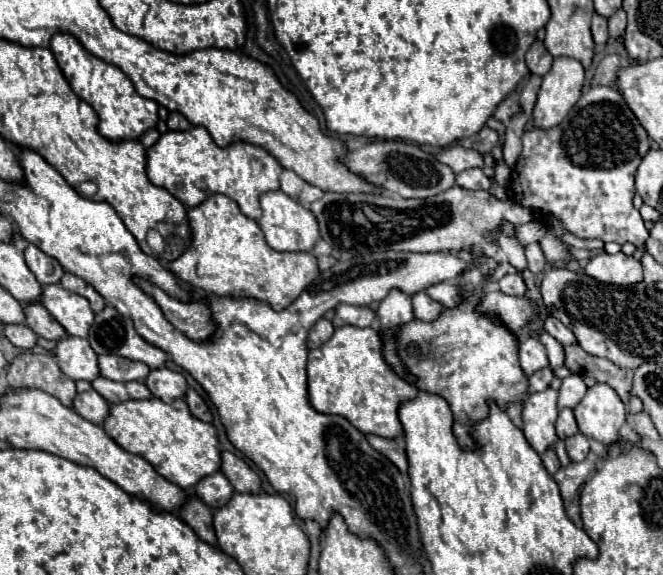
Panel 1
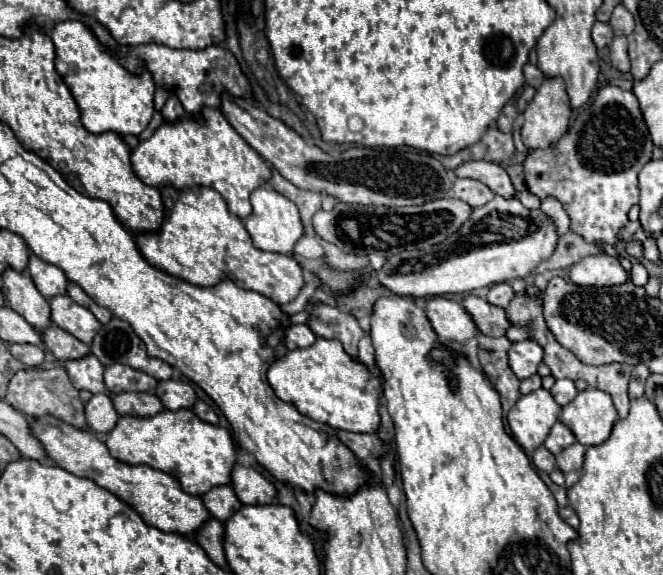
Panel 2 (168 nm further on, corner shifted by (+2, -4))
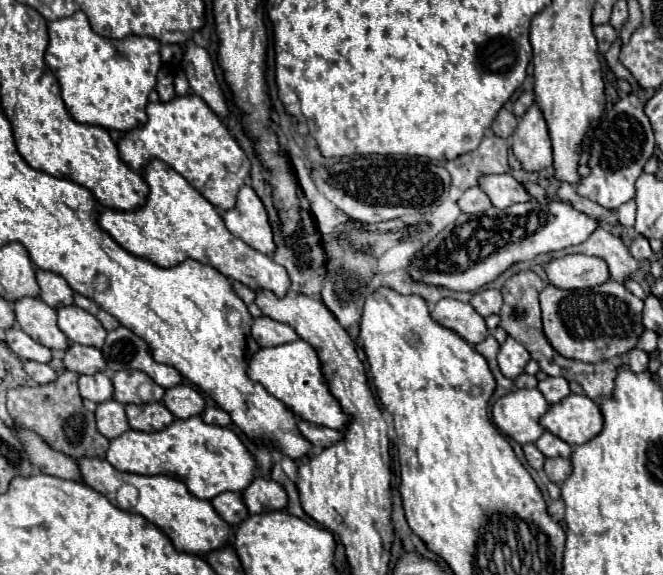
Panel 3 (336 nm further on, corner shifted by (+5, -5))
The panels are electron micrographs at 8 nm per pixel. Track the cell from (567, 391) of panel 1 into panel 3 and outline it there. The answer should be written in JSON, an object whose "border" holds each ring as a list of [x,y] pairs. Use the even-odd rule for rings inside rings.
{"border":[[[546,377],[544,381],[538,383],[538,391],[544,395],[544,399],[554,405],[558,401],[562,401],[564,397],[570,395],[570,389],[568,389],[568,381],[566,379],[560,379],[560,377]]]}

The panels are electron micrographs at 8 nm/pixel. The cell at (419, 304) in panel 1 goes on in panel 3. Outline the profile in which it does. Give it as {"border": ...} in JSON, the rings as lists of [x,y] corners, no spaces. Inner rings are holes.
{"border":[[[448,297],[448,299],[440,299],[440,303],[432,305],[430,313],[438,323],[456,331],[470,345],[482,343],[488,335],[488,327],[484,325],[484,319],[474,311],[474,307],[470,303],[462,303],[462,301]]]}

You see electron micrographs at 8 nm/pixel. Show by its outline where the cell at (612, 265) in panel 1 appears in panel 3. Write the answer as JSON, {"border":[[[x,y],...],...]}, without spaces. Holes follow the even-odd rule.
{"border":[[[564,255],[544,265],[546,281],[558,289],[586,289],[608,281],[608,267],[588,255]]]}

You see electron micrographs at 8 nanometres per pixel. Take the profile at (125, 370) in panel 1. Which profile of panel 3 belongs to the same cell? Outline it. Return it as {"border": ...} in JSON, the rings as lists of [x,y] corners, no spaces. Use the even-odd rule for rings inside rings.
{"border":[[[122,369],[114,373],[112,381],[114,381],[114,399],[122,405],[130,403],[142,405],[152,401],[162,401],[166,391],[142,371],[132,371],[132,369]]]}

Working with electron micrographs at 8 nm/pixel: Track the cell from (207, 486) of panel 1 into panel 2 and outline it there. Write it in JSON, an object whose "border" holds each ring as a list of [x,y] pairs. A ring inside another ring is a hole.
{"border":[[[215,486],[209,492],[205,492],[201,496],[205,508],[209,510],[209,514],[221,522],[225,522],[235,510],[239,510],[241,502],[235,496],[231,486]]]}

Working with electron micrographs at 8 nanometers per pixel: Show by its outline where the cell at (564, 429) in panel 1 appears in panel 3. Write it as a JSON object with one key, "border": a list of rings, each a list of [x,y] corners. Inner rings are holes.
{"border":[[[544,431],[544,435],[536,441],[536,447],[540,449],[540,453],[544,457],[564,457],[568,459],[572,453],[572,447],[568,443],[564,443],[562,439],[558,439],[556,435]]]}

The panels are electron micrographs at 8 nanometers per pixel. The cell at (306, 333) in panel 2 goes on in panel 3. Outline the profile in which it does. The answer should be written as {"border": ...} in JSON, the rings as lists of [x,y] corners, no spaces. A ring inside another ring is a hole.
{"border":[[[258,317],[252,323],[252,337],[260,347],[274,347],[280,343],[290,343],[296,341],[298,335],[296,331],[292,331],[292,327],[288,327],[286,323],[274,321],[270,317]]]}

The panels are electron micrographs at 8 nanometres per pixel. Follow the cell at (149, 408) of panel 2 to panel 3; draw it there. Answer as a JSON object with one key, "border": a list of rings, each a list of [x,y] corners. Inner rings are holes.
{"border":[[[146,403],[146,405],[128,405],[126,407],[130,427],[134,431],[162,431],[174,421],[174,415],[162,403]]]}

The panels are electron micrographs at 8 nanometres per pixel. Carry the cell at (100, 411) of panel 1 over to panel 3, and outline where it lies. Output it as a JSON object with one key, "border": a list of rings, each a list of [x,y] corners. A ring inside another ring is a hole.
{"border":[[[114,399],[100,403],[96,409],[96,425],[98,425],[98,431],[106,439],[120,437],[122,433],[126,433],[130,429],[128,417],[126,417],[126,407]]]}

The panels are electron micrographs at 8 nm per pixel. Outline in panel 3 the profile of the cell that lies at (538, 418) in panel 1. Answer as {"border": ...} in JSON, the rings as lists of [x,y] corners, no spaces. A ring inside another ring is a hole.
{"border":[[[516,389],[492,405],[492,421],[504,435],[512,437],[520,445],[534,443],[544,433],[540,417],[546,409],[548,403],[540,391]]]}

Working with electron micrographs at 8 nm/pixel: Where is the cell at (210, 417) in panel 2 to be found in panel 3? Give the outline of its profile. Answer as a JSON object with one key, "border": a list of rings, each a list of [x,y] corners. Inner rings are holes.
{"border":[[[212,407],[212,409],[206,409],[204,413],[202,413],[202,419],[204,419],[204,423],[212,423],[212,425],[220,425],[220,427],[228,427],[230,425],[230,415],[224,411],[224,409],[220,409],[220,407]]]}

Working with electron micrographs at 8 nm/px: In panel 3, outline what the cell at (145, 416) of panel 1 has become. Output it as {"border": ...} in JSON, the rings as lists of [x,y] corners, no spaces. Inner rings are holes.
{"border":[[[198,415],[190,419],[176,419],[172,425],[156,433],[130,429],[110,441],[106,461],[114,469],[126,473],[176,477],[184,481],[192,495],[208,501],[224,491],[242,493],[258,477],[256,459],[240,437],[228,427],[204,423]]]}

